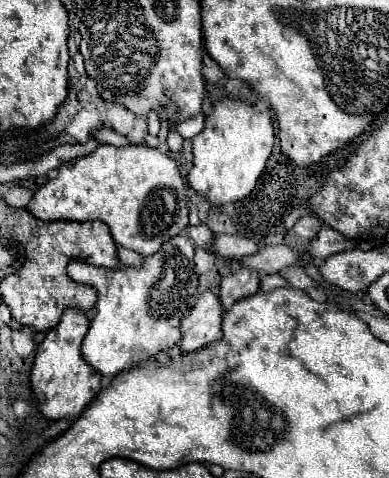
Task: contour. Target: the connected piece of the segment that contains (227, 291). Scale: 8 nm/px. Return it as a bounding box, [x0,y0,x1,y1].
[219,269,259,311]

